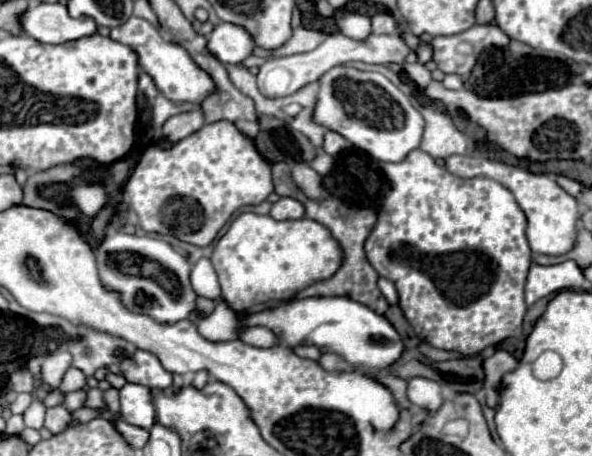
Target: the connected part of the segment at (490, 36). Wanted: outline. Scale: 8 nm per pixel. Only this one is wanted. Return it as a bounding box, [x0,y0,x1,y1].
[431,25,509,77]

